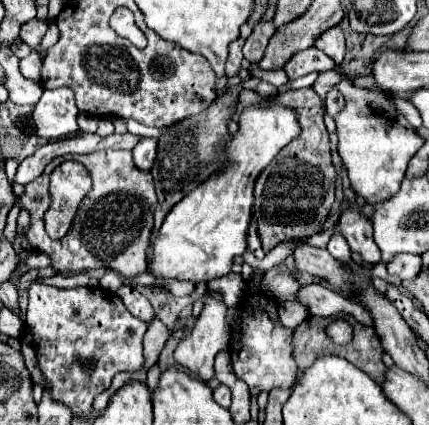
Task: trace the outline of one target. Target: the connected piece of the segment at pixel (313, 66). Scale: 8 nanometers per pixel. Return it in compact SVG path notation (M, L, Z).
M315 46L307 48L307 50L301 50L297 52L285 66L283 70L287 72L289 80L295 80L295 78L301 78L309 72L325 72L325 70L333 70L335 68L335 62L323 54L321 50L317 50Z

